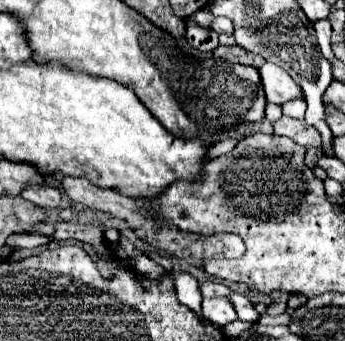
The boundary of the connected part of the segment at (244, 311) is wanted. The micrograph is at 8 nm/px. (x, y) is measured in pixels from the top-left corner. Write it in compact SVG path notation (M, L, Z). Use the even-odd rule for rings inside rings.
M232 292L228 296L228 300L232 302L232 306L236 308L236 314L240 320L248 320L248 322L256 322L260 318L260 314L254 310L252 302L244 296L244 294L238 294L238 292Z

